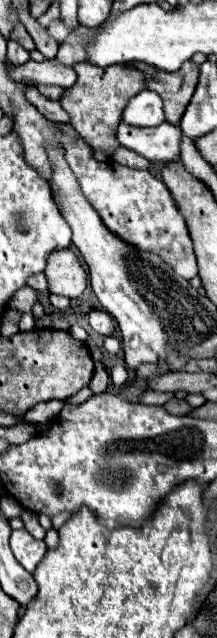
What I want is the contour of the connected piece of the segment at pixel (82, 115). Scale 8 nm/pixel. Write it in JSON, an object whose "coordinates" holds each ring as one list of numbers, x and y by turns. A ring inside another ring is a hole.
{"coordinates":[[88,62,76,64,74,70,78,74,78,80,64,92,64,96,60,98,60,106,68,112,72,128,84,138,84,142,88,142,88,146,114,156,114,152,120,148,116,130,122,120,122,110,132,96,144,90,144,74,130,66,98,68]]}

